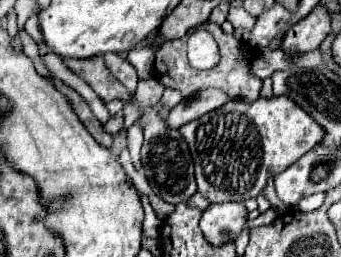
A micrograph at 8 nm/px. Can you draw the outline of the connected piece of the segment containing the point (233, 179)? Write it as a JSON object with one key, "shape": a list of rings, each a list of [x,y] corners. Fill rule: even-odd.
{"shape":[[[287,96],[259,98],[251,104],[247,104],[245,100],[229,102],[219,110],[213,110],[193,122],[187,122],[185,126],[179,128],[179,132],[187,140],[191,156],[193,156],[199,192],[213,204],[243,202],[249,198],[257,198],[259,192],[267,186],[267,180],[271,176],[287,170],[293,162],[297,162],[305,152],[309,152],[323,138],[321,126],[313,118],[309,118],[309,114],[301,110]]]}

